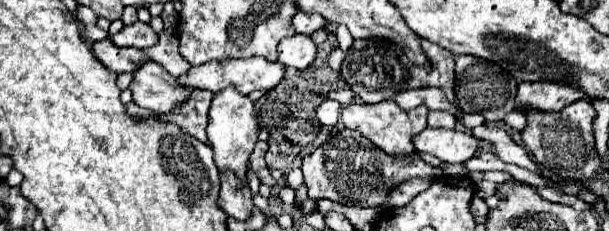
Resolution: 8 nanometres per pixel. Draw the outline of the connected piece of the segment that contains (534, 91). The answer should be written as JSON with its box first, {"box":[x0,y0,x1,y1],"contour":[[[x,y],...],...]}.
{"box":[517,82,583,112],"contour":[[[521,82],[517,90],[517,112],[539,110],[539,112],[557,112],[571,102],[583,98],[583,92],[575,86],[551,84],[551,82]]]}

